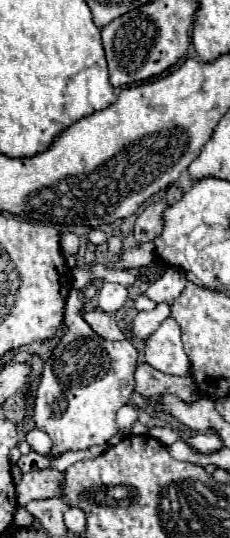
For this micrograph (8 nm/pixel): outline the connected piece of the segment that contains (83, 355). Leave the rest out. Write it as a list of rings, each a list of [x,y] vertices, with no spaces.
[[[77,289],[69,291],[67,297],[67,307],[65,307],[65,325],[67,333],[63,339],[57,343],[53,349],[53,355],[45,361],[41,383],[37,389],[35,397],[35,423],[37,429],[45,431],[51,441],[51,453],[49,457],[57,457],[67,451],[83,451],[89,449],[91,445],[107,445],[107,441],[117,435],[117,423],[115,423],[115,413],[119,407],[125,403],[131,403],[131,393],[133,393],[133,371],[137,367],[137,349],[135,345],[125,339],[125,341],[107,341],[99,337],[83,319],[83,301],[79,297]]]

